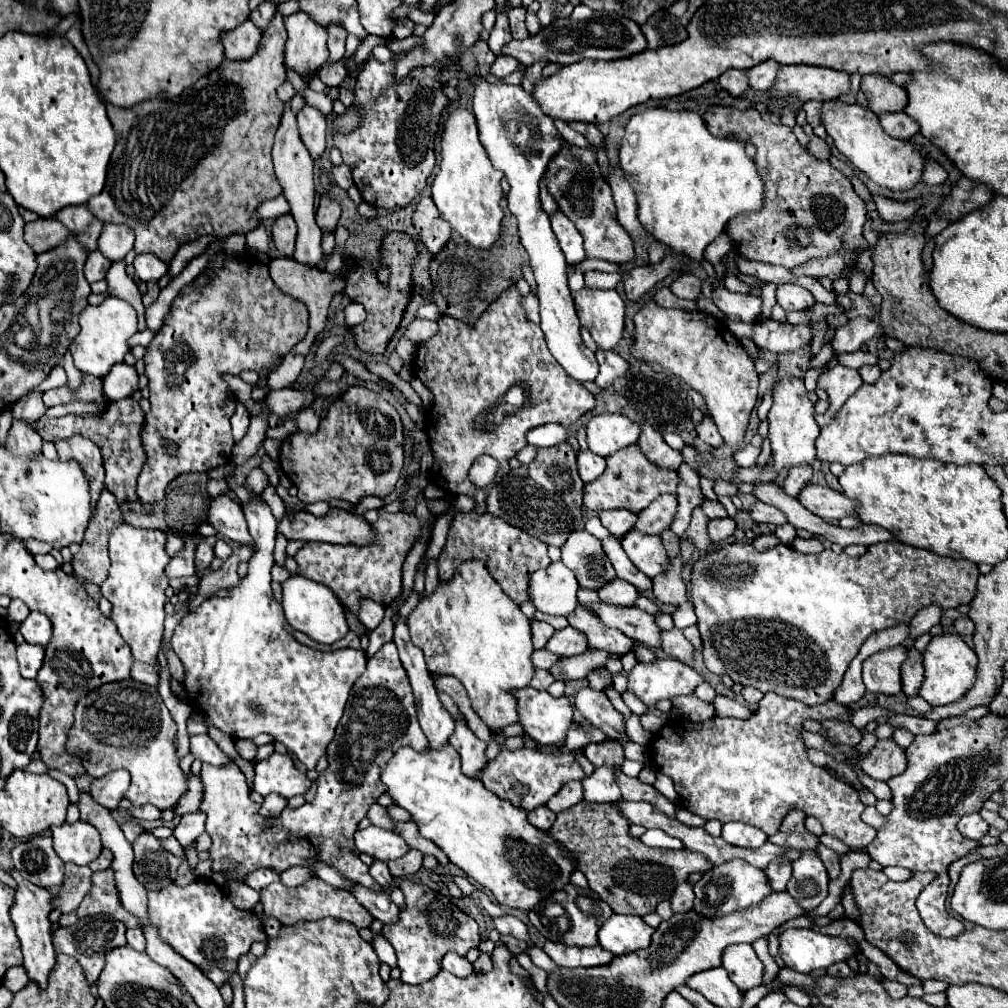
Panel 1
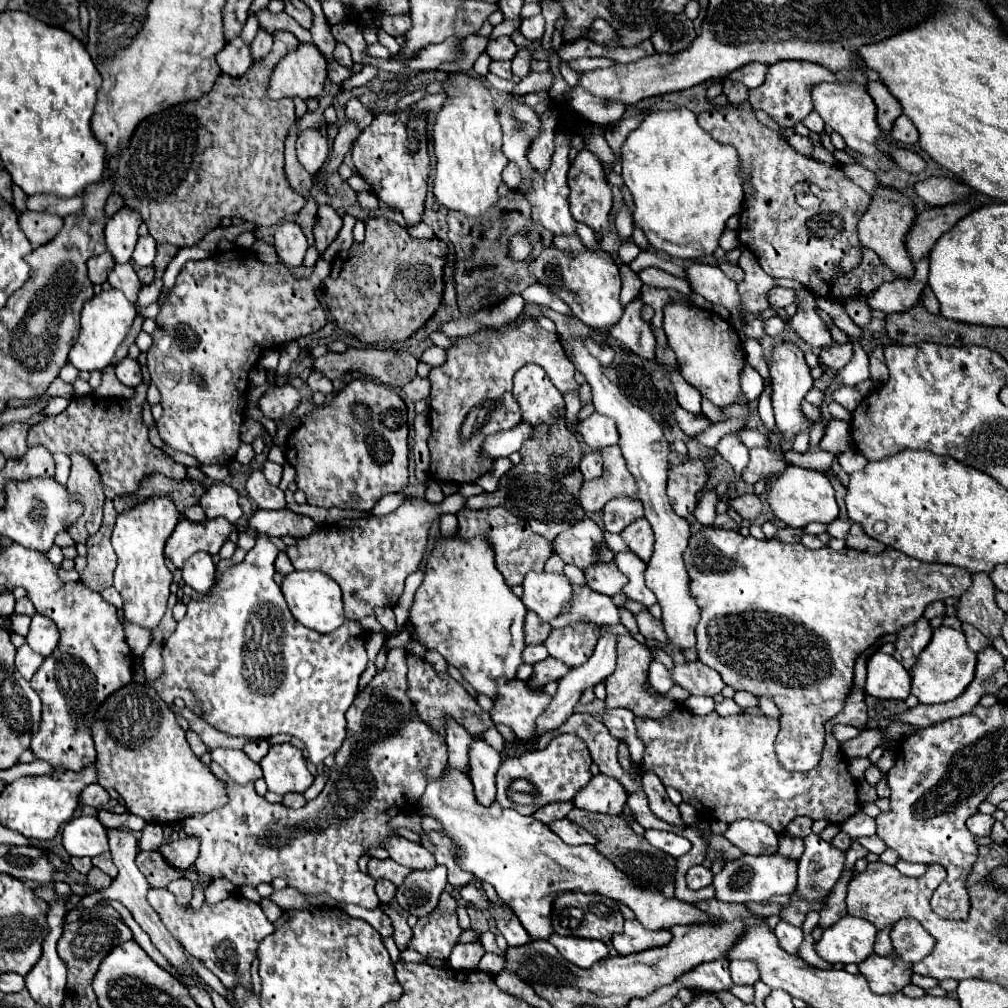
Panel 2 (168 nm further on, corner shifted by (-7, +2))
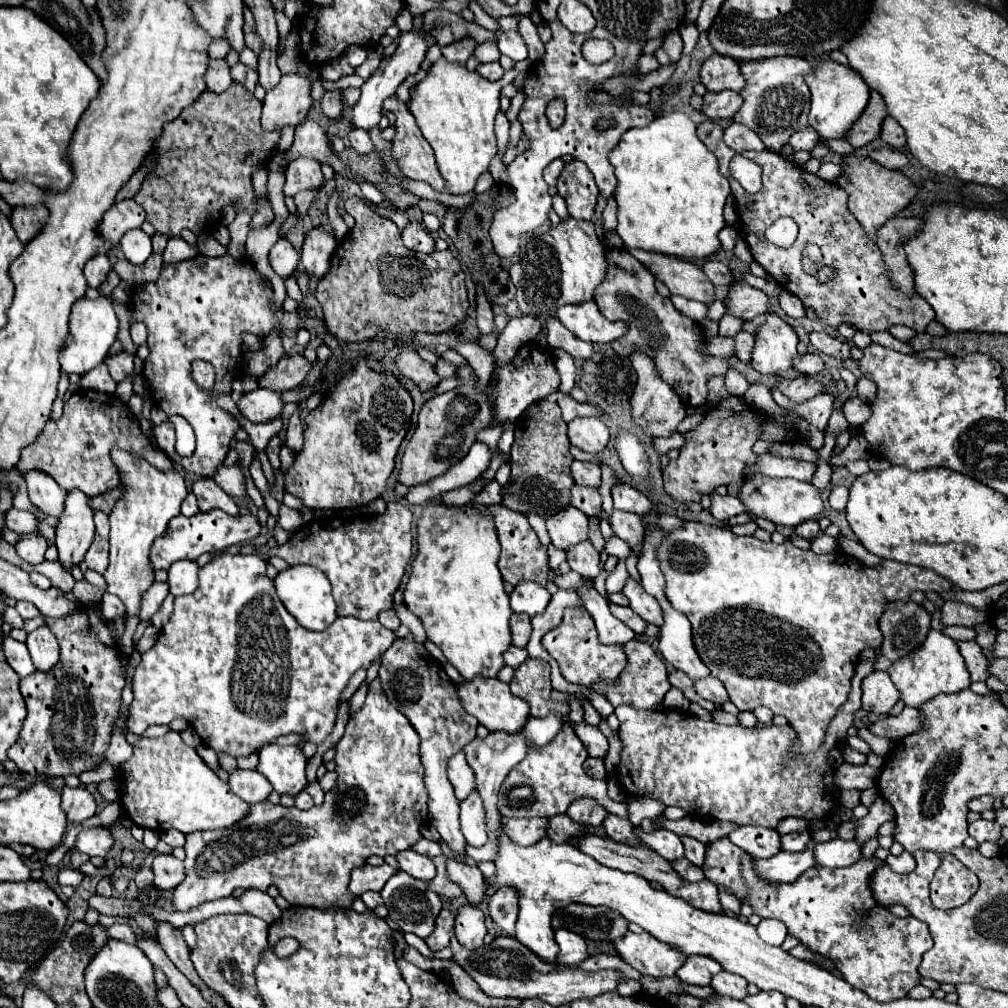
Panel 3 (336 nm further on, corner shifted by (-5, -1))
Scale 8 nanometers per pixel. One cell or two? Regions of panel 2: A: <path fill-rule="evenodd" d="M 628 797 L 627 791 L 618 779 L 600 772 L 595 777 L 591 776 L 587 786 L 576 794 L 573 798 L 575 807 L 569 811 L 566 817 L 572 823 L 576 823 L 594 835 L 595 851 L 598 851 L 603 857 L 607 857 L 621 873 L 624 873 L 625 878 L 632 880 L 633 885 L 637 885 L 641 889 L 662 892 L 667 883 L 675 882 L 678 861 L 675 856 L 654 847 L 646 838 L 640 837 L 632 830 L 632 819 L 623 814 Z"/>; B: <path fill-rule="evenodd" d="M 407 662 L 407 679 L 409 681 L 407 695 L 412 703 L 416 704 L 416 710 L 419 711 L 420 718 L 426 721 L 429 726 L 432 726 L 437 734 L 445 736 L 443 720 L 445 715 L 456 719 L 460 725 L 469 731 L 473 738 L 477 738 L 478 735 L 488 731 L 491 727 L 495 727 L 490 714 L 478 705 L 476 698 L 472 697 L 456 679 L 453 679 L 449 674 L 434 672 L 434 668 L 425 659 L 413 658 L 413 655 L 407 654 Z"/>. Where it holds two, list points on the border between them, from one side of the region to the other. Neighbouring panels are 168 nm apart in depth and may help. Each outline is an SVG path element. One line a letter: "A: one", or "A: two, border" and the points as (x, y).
A: two, border (575, 807), (578, 806), (587, 810), (609, 814), (622, 814)
B: one

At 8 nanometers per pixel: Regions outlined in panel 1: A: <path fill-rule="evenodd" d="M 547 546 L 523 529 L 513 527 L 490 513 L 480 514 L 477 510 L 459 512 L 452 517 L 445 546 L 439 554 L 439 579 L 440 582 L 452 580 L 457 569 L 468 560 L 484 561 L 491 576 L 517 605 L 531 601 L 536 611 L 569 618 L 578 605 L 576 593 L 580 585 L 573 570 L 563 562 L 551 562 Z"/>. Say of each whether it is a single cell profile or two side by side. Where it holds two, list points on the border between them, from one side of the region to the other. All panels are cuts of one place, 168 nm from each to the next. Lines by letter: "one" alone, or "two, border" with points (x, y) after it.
A: two, border (551, 563), (544, 568), (538, 568), (528, 577), (527, 591), (530, 600)

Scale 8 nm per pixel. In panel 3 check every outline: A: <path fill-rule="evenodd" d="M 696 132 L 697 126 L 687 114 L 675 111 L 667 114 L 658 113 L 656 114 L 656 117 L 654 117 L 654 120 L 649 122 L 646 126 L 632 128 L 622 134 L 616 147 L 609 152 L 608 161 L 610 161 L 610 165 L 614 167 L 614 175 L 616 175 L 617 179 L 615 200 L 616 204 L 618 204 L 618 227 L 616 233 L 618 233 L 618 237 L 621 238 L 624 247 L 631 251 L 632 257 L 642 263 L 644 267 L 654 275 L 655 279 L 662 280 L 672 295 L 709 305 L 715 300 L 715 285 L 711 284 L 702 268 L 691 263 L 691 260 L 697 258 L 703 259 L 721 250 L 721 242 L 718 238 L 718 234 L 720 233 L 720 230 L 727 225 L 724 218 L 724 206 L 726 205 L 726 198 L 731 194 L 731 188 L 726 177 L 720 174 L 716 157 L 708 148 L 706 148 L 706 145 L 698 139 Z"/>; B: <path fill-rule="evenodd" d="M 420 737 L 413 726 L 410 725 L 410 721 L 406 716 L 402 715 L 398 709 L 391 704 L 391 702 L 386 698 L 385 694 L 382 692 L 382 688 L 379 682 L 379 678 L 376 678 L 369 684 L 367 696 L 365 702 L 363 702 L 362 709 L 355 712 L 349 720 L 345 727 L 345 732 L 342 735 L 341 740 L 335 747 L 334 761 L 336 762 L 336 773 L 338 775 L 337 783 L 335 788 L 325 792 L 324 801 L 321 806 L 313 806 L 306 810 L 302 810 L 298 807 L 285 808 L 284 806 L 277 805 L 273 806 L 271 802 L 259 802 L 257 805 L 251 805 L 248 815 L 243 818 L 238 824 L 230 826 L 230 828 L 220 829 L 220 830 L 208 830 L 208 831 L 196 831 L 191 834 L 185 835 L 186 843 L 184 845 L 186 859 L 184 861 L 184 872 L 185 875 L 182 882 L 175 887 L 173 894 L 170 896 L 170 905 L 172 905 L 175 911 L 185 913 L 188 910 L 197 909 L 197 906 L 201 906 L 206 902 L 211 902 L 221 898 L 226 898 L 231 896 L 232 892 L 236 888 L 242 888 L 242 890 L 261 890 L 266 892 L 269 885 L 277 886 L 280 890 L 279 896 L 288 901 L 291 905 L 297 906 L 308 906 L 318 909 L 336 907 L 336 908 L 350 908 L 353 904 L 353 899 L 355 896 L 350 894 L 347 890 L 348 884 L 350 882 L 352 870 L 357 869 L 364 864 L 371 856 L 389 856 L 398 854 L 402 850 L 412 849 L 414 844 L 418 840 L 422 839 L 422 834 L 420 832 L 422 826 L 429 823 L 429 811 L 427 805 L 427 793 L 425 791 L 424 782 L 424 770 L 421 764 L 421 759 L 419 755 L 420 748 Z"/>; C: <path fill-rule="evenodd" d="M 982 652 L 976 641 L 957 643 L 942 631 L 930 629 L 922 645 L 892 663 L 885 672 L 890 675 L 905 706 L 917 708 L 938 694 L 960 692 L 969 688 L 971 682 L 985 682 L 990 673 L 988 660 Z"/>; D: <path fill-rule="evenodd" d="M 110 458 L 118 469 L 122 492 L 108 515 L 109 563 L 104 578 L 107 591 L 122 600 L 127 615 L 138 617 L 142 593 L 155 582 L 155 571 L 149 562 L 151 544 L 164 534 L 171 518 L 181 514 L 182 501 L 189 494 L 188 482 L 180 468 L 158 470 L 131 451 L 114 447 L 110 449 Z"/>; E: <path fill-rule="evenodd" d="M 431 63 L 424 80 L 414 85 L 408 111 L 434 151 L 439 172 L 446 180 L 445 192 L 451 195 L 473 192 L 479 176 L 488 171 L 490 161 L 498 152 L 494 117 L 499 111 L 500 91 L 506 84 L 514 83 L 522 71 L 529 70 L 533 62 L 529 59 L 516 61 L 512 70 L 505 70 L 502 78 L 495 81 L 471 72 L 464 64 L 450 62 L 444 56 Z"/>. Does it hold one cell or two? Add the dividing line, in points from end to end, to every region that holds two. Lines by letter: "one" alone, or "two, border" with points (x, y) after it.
A: two, border (630, 250), (632, 248), (641, 248), (666, 253), (690, 261)
B: one
C: two, border (957, 643), (959, 653), (964, 660), (965, 668), (971, 681)
D: one
E: one

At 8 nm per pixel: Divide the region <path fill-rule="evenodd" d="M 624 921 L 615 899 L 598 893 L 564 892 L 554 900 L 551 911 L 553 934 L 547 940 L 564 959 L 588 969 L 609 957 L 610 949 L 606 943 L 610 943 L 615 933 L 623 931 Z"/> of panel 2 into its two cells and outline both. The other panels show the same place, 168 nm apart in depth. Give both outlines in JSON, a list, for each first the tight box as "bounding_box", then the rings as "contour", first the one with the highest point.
[{"bounding_box":[551,892,625,943],"contour":[[[564,892],[556,897],[551,911],[553,933],[561,937],[581,937],[610,943],[615,933],[623,931],[625,919],[615,899],[598,893]]]},{"bounding_box":[547,933,610,969],"contour":[[[553,933],[547,939],[552,946],[556,947],[560,955],[577,967],[588,969],[602,959],[607,959],[610,949],[603,941],[586,939],[581,937],[561,937]]]}]

